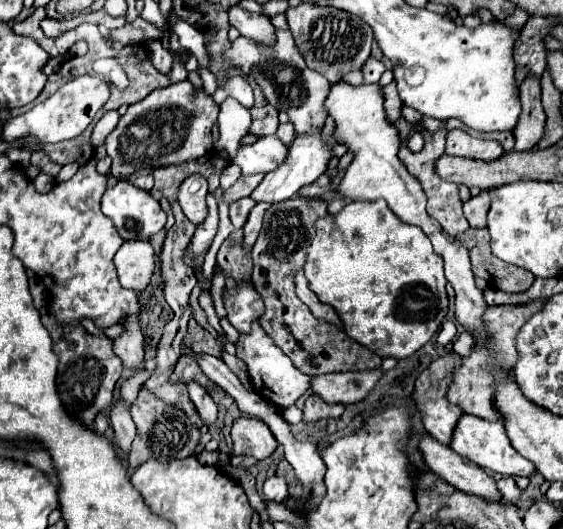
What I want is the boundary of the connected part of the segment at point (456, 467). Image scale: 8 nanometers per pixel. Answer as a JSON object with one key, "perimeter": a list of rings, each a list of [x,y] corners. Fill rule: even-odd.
{"perimeter":[[[421,435],[417,449],[423,455],[423,461],[427,467],[449,481],[459,491],[465,491],[469,495],[479,495],[485,499],[501,499],[501,493],[495,487],[495,479],[489,477],[479,465],[473,461],[467,461],[465,457],[457,455],[447,445],[435,441],[431,435]]]}

